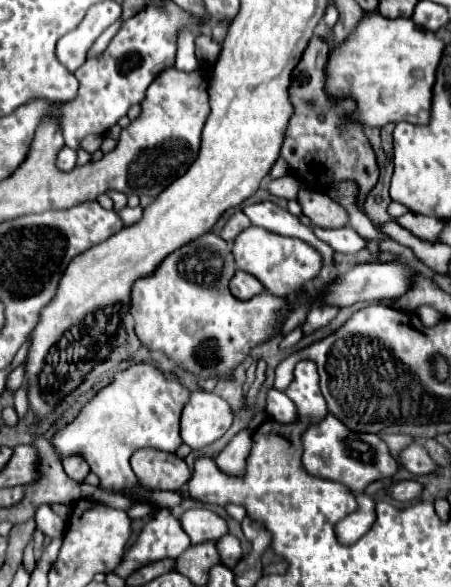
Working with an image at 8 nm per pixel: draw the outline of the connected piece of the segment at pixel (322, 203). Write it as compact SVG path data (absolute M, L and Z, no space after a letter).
M301 187L297 193L297 201L303 207L303 213L317 227L329 229L329 227L343 227L349 223L347 211L333 199L327 199L327 195L321 191L311 191L307 187Z

